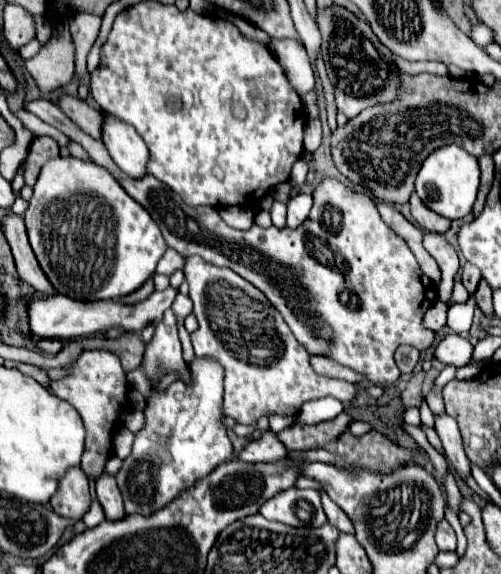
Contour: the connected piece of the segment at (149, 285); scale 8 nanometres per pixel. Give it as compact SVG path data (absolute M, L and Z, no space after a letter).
M150 277L138 290L127 296L122 297L120 299L120 302L127 305L136 304L148 298L150 294L153 292L153 290L154 290L153 277Z

